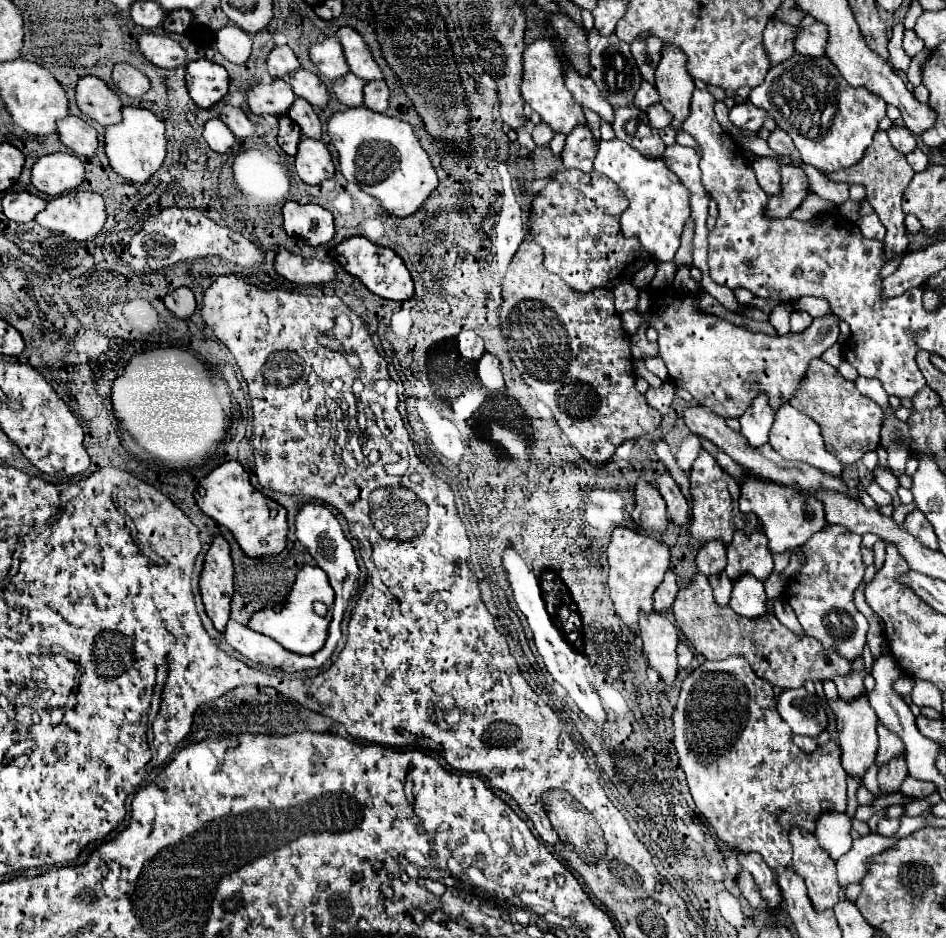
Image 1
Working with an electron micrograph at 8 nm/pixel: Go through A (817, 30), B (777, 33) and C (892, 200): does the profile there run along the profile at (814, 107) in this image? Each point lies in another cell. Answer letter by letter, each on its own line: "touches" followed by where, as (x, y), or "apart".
A: touches (808, 55)
B: touches (782, 61)
C: touches (859, 160)

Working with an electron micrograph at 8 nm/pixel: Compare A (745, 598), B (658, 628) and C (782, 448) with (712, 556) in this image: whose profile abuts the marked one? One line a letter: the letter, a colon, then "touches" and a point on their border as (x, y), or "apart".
A: apart
B: apart
C: apart

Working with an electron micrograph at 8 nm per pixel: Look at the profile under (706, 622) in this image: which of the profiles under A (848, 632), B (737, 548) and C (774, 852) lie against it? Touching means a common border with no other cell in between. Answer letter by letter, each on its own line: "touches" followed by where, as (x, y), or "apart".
A: touches (826, 649)
B: apart
C: touches (749, 665)

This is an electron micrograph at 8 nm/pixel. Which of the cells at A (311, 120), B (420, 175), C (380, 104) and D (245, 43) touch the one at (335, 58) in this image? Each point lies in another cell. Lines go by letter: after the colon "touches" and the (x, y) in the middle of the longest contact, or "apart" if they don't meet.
A: apart
B: apart
C: apart
D: apart

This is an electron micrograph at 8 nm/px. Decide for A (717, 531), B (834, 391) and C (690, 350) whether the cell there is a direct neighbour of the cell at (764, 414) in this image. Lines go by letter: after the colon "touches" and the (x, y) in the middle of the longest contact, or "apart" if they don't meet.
A: apart
B: apart
C: touches (754, 399)

